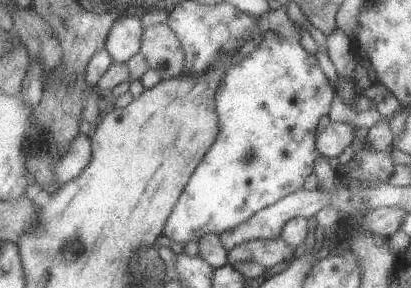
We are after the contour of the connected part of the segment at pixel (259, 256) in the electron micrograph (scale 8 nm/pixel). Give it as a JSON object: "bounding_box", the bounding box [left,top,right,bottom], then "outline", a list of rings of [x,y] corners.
{"bounding_box":[229,236,296,268],"outline":[[[283,236],[273,240],[252,240],[233,247],[229,251],[229,260],[233,265],[253,261],[264,264],[268,268],[275,268],[277,264],[294,258],[296,249]]]}

